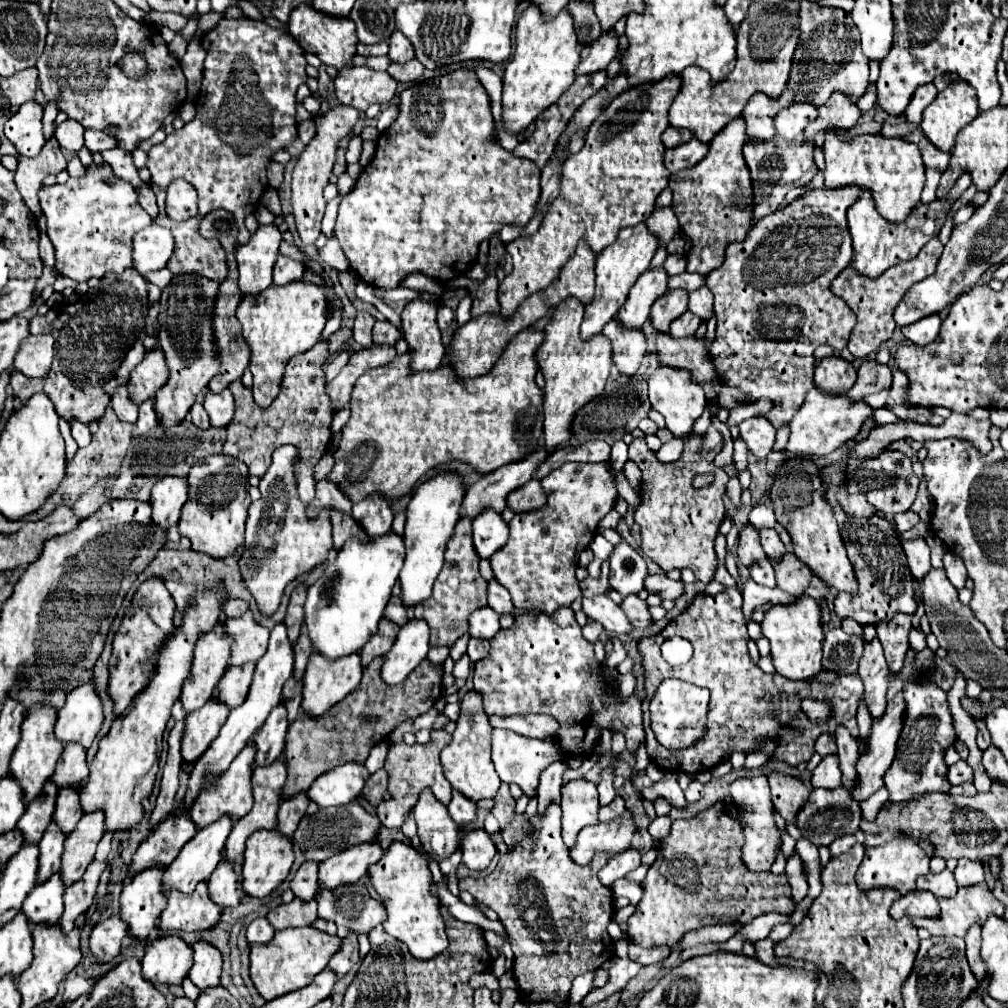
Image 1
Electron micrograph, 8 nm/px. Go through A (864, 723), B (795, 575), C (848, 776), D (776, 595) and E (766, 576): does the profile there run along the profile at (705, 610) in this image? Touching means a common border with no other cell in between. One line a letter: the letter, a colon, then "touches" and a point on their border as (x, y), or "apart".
A: touches (856, 718)
B: apart
C: touches (846, 730)
D: touches (742, 608)
E: apart

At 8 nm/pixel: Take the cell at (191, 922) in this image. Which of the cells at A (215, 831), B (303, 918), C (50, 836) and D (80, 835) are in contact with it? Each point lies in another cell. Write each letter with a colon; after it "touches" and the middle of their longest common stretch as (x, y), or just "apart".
A: touches (186, 893)
B: apart
C: apart
D: apart

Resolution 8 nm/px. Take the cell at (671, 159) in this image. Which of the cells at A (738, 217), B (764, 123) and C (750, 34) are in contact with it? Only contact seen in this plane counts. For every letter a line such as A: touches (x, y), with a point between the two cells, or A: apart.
A: touches (695, 164)
B: apart
C: touches (700, 141)

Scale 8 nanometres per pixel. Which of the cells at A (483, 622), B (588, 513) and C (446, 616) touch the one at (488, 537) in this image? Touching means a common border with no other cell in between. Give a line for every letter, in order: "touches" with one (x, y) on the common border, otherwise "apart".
A: apart
B: touches (505, 542)
C: touches (472, 541)

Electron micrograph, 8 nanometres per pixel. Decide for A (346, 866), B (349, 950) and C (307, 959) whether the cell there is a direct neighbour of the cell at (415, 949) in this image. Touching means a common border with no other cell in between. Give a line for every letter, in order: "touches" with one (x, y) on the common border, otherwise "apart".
A: touches (374, 863)
B: apart
C: apart

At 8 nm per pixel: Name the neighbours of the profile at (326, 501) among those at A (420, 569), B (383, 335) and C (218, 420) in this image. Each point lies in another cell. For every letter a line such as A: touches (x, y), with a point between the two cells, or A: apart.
A: apart
B: apart
C: apart

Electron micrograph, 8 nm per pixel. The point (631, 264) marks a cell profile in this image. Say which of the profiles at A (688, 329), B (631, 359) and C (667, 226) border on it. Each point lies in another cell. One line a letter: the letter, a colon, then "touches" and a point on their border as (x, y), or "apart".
A: apart
B: touches (606, 323)
C: touches (652, 234)

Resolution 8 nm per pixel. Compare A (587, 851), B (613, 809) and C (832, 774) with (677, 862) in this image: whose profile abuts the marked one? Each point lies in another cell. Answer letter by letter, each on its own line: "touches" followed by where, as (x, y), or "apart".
A: apart
B: apart
C: apart

